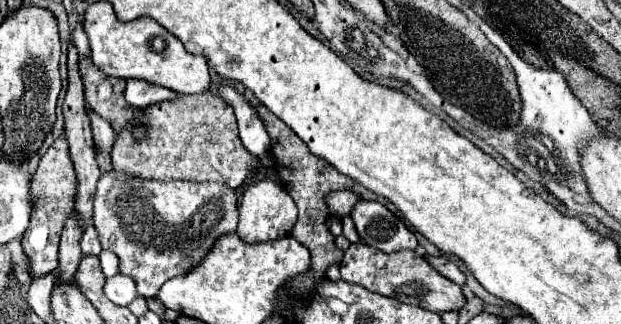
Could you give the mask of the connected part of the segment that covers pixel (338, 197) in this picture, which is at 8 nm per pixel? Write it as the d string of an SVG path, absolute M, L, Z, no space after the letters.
M347 190L345 194L343 192L331 192L331 194L327 194L329 212L331 212L331 216L337 216L337 218L349 214L351 208L357 204L357 200L359 200L359 196L353 194L351 190Z

